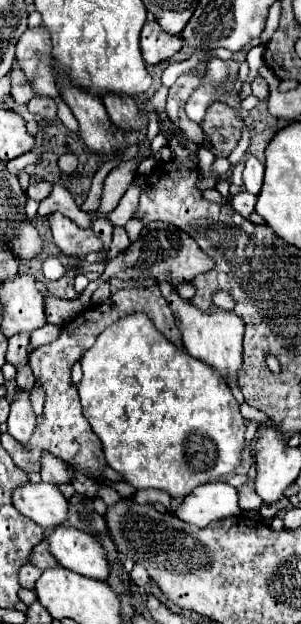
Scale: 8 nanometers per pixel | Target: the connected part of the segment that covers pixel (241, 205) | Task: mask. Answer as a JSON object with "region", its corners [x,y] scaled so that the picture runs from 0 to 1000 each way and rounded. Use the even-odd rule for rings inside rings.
{"region":[[[807,304],[807,308],[794,308],[794,311],[774,314],[767,330],[774,330],[774,337],[794,340],[807,349],[841,353],[847,359],[880,359],[880,353],[847,340],[847,324],[854,324],[854,314]]]}

